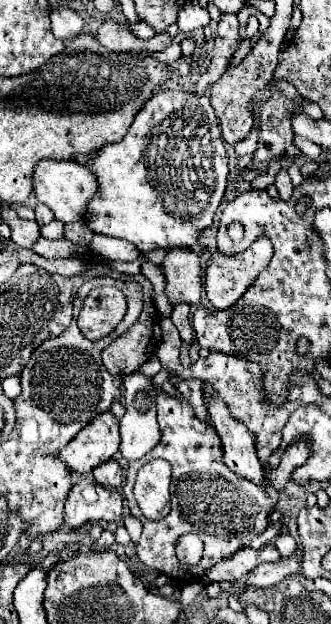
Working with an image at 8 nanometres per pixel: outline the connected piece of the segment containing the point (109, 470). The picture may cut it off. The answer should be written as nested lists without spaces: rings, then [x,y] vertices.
[[[107,460],[105,464],[97,466],[93,470],[93,476],[95,476],[95,482],[97,484],[103,484],[103,486],[109,486],[109,488],[119,488],[123,484],[123,468],[117,460]]]

